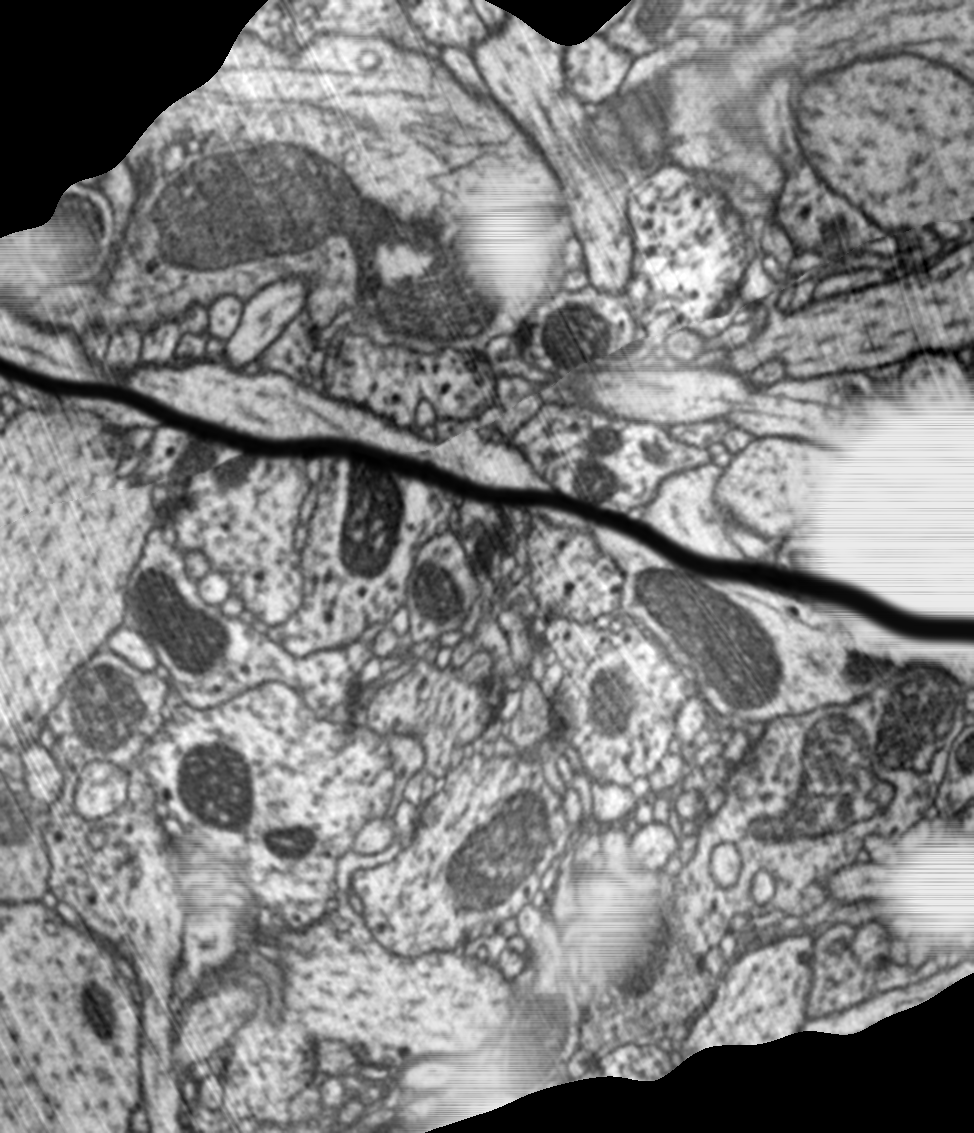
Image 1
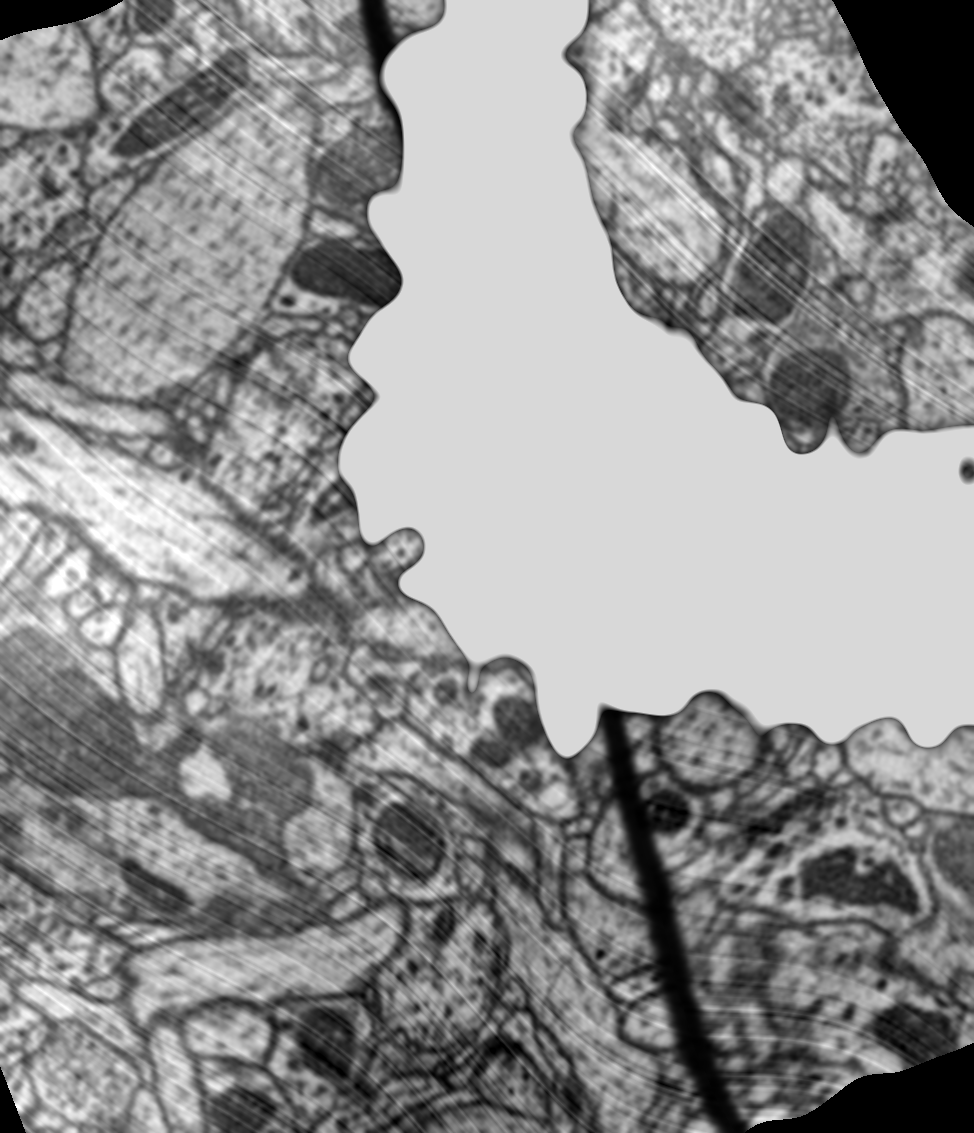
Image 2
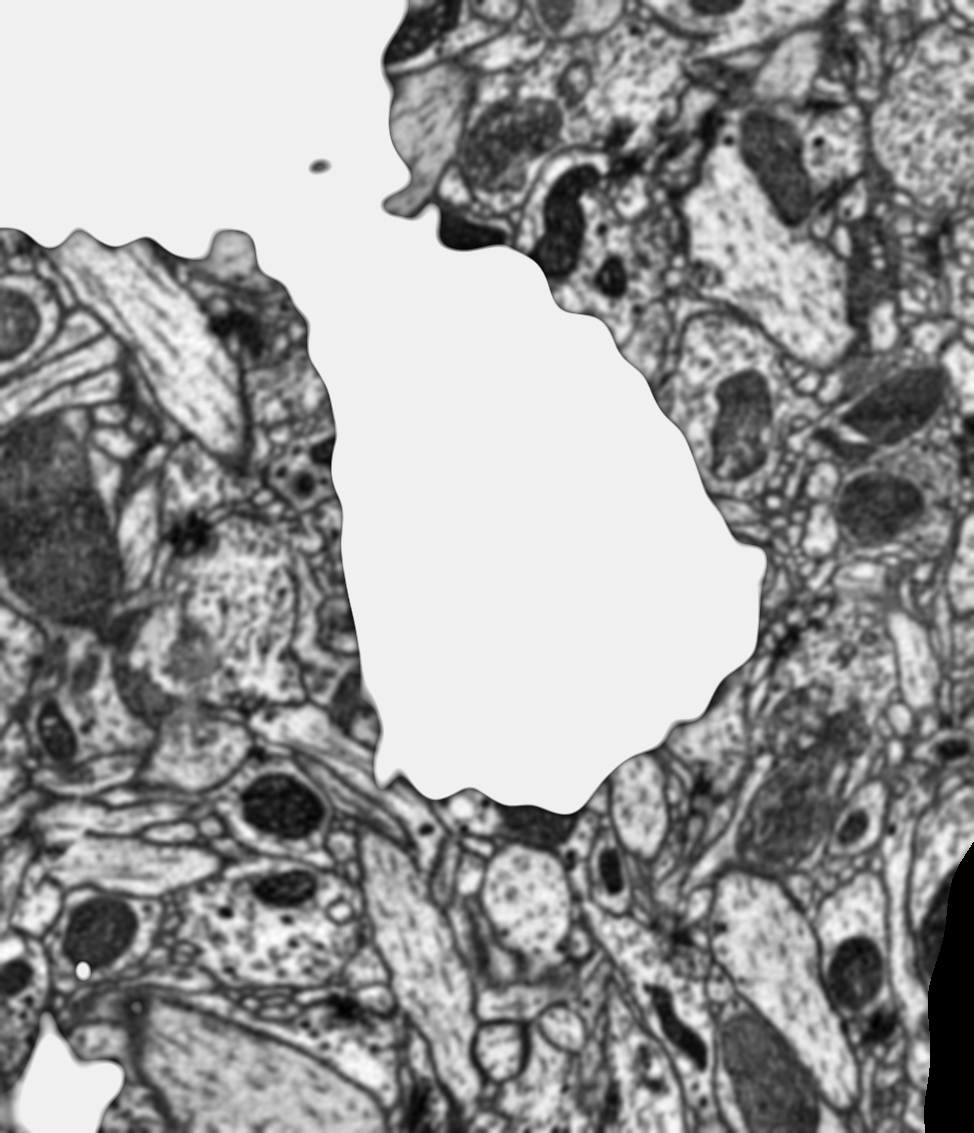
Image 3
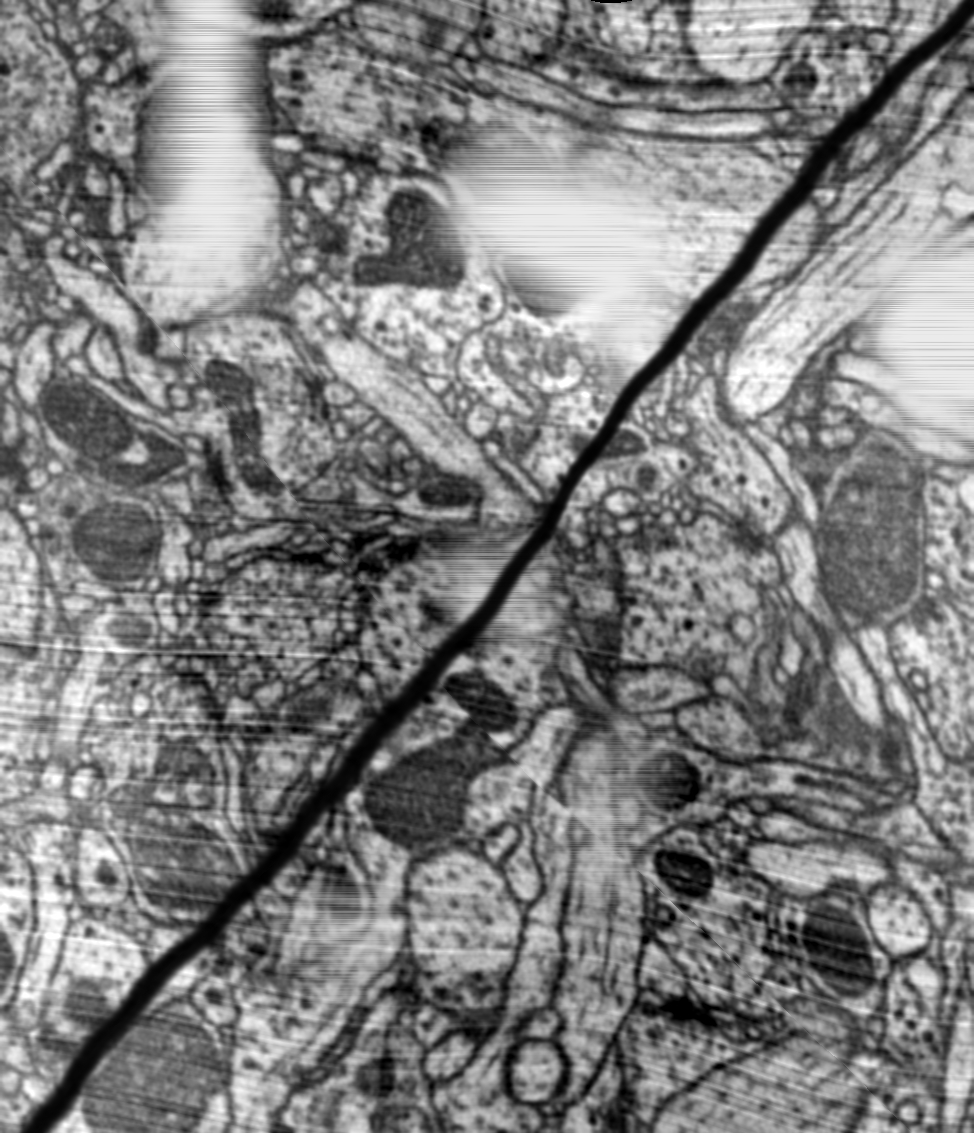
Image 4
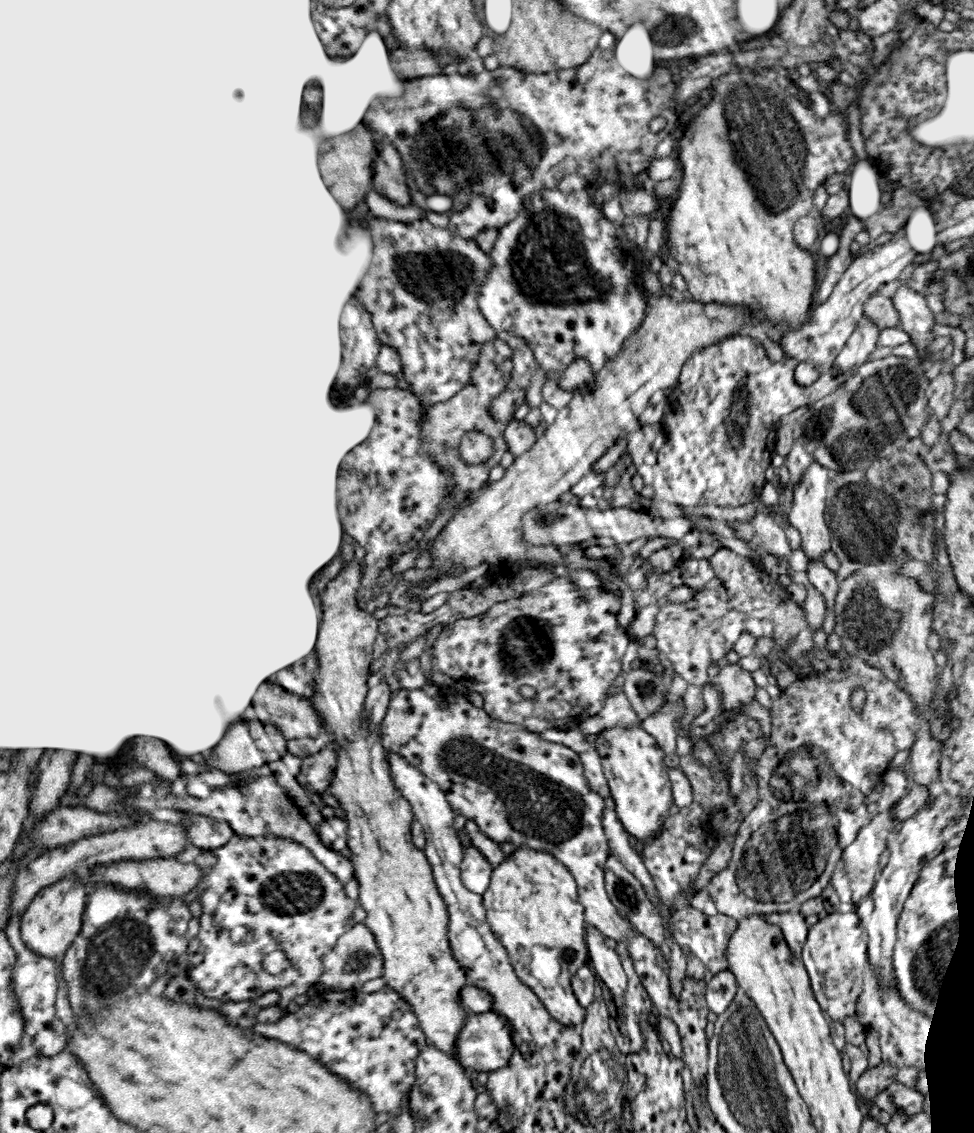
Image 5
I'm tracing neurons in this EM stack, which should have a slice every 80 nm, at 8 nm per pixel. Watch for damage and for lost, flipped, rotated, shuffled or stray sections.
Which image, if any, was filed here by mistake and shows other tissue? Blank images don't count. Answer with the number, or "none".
none

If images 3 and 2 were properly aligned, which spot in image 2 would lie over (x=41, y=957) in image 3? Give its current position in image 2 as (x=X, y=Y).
(x=272, y=1081)

